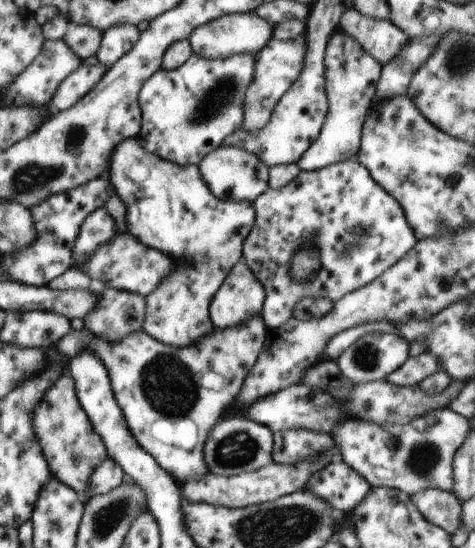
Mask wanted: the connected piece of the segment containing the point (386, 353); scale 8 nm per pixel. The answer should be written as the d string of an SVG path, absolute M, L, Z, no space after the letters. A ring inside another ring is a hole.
M365 334L355 340L336 361L342 375L354 384L385 380L410 357L409 346L410 343L397 334Z

